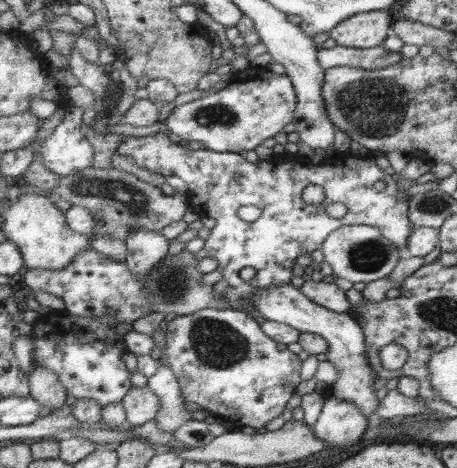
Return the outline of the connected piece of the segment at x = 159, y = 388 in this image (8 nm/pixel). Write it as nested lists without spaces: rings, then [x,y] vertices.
[[[163,358],[157,359],[160,364],[156,372],[147,377],[148,387],[160,398],[160,410],[153,420],[156,420],[156,428],[160,432],[174,432],[178,426],[182,426],[186,420],[192,420],[191,412],[184,407],[185,400],[180,395],[178,381],[170,368],[162,365]]]

